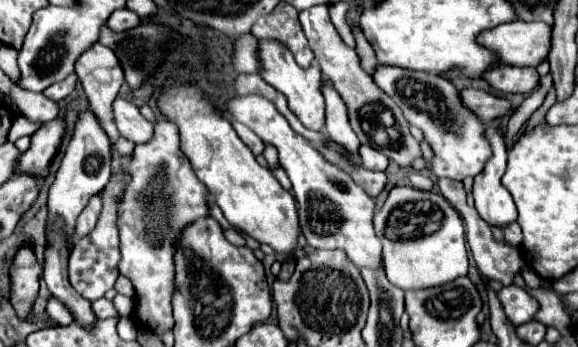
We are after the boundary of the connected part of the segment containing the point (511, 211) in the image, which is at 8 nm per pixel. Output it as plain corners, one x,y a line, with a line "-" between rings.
497,121
487,127
487,137
493,149
493,157
485,163
483,171
473,181
473,199
477,213
487,221
489,227
505,229
509,223
517,221
517,209
509,197
509,191
501,185
501,177
507,165
507,147

